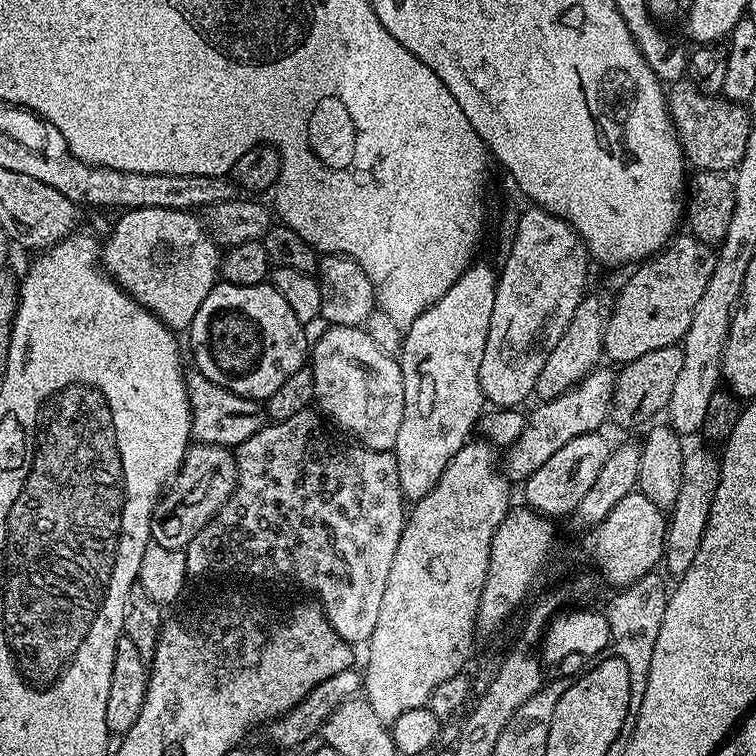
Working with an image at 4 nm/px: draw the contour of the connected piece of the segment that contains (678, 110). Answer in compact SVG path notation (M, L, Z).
M684 80L678 81L673 88L669 87L666 95L668 113L680 135L685 161L701 172L731 173L739 168L746 154L746 142L754 131L754 124L748 121L748 112L744 109L747 107L740 102L725 100L723 95L702 92Z

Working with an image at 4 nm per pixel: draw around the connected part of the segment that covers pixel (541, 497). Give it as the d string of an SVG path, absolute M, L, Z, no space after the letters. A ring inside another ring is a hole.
M599 431L587 432L578 438L570 438L558 454L553 454L533 476L528 477L523 485L524 496L527 507L549 517L564 516L575 513L578 502L586 498L586 490L594 486L594 478L602 471L602 466L606 466L606 458L610 451L610 444L600 437Z

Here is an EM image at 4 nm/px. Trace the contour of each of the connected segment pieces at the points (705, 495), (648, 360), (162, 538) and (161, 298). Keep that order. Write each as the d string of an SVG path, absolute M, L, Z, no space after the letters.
M700 448L697 452L689 451L684 457L682 466L682 490L678 494L678 502L670 509L668 533L664 539L663 567L668 567L667 575L679 578L686 570L690 570L690 562L694 562L694 554L698 554L698 546L702 546L702 534L706 534L706 522L710 518L710 506L714 506L714 494L720 481L720 461Z
M671 344L662 346L662 350L650 350L650 354L642 354L642 358L634 358L629 364L623 365L616 372L616 385L612 391L612 410L610 413L611 423L621 424L624 428L636 428L639 424L647 425L651 416L656 416L665 411L670 402L670 394L674 394L674 386L678 374L682 371L683 347Z
M193 443L184 456L180 471L171 481L170 487L163 493L162 499L152 512L152 540L164 547L187 549L193 538L203 533L207 524L213 523L220 515L220 509L227 504L236 488L236 458L231 448L217 444Z
M130 208L123 213L124 216L112 228L112 233L105 239L102 244L102 267L124 291L130 293L137 302L156 316L167 328L173 330L184 330L189 327L194 318L194 314L198 314L198 306L202 306L202 302L206 302L206 294L210 294L210 290L218 283L218 273L222 263L222 257L219 256L218 245L212 239L212 233L208 231L203 219L199 215L193 214L191 211L183 212L182 210L174 210L173 208Z

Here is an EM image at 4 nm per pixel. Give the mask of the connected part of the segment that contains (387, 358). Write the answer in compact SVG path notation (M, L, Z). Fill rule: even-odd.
M333 324L325 329L310 348L315 403L320 404L319 411L338 427L345 428L352 435L349 437L355 438L363 447L379 452L395 449L398 426L402 426L404 417L399 359L384 353L363 327Z

